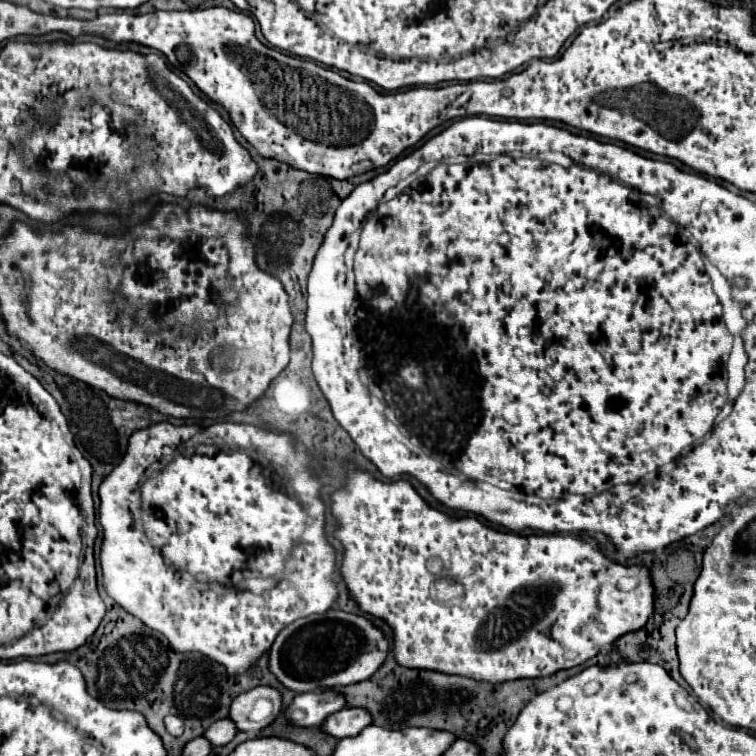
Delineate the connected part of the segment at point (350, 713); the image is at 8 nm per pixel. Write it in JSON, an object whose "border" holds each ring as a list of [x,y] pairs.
{"border":[[[340,709],[332,715],[328,715],[326,721],[320,725],[320,729],[322,729],[322,733],[326,733],[334,739],[344,739],[344,737],[354,737],[370,723],[372,723],[372,717],[368,715],[368,711]]]}

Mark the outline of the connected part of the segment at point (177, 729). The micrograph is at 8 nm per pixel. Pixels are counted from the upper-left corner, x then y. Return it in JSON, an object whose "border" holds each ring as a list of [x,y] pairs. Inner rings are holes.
{"border":[[[168,715],[166,719],[164,719],[164,725],[166,725],[166,729],[168,729],[168,733],[170,735],[182,735],[184,733],[184,721],[180,719],[180,717],[174,717],[174,715]]]}

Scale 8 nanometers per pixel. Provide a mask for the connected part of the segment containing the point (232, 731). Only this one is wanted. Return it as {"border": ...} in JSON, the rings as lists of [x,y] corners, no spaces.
{"border":[[[218,719],[216,723],[212,723],[206,731],[204,731],[204,737],[206,741],[212,745],[212,747],[218,747],[218,745],[226,745],[234,739],[236,735],[236,727],[230,719]]]}

